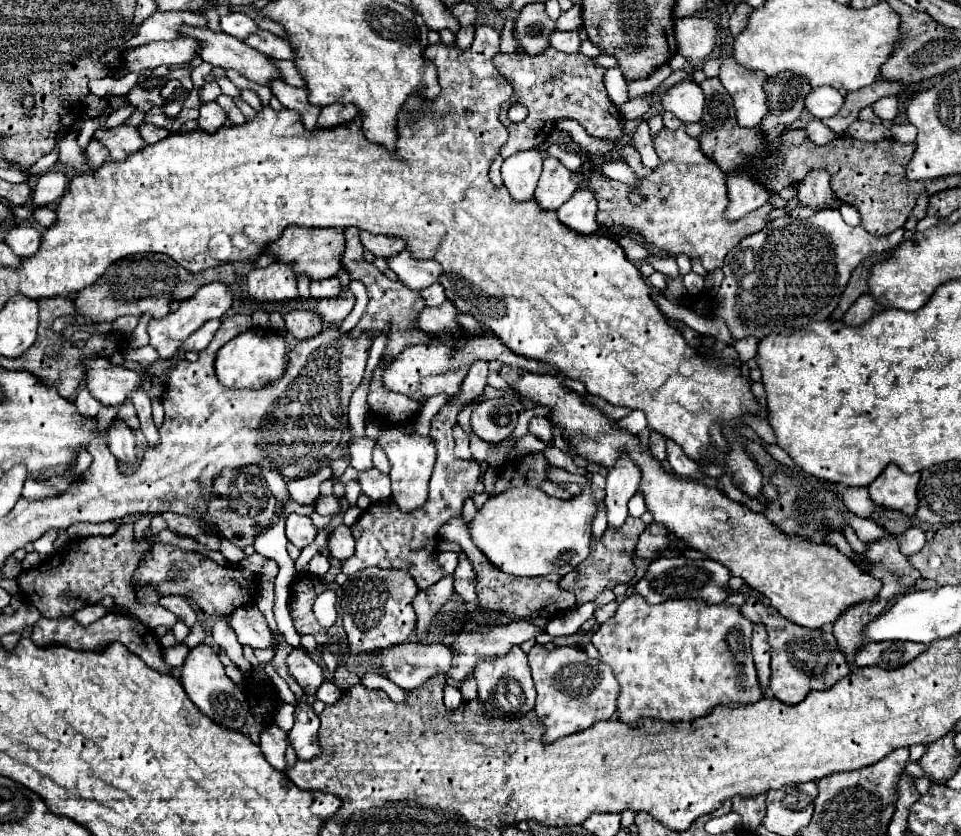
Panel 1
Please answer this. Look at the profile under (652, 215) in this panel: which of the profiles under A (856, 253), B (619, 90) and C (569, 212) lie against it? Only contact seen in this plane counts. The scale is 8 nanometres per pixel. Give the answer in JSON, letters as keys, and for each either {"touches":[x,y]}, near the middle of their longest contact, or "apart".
{"A":{"touches":[739,242]},"B":"apart","C":{"touches":[596,204]}}

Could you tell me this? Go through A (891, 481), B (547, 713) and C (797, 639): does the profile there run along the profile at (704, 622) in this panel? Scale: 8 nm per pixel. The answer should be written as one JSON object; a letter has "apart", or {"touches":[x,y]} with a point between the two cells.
{"A":"apart","B":{"touches":[615,680]},"C":{"touches":[743,615]}}

